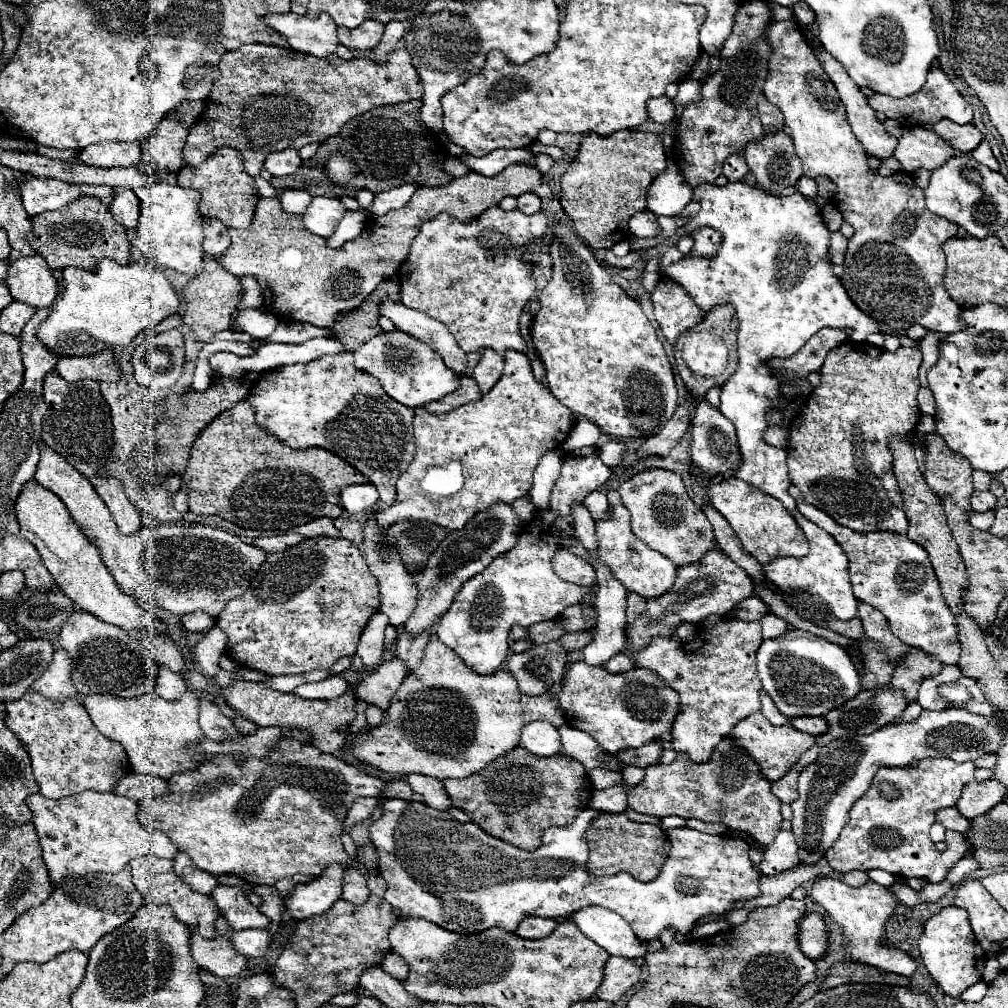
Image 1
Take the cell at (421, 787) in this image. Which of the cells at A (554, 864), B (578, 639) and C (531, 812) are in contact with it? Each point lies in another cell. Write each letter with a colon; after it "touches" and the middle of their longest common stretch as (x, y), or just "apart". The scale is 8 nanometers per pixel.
A: touches (430, 805)
B: apart
C: touches (447, 793)

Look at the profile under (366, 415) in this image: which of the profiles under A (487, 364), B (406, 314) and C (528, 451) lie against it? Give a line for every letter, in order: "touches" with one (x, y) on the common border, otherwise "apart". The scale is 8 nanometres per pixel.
A: apart
B: apart
C: touches (409, 462)

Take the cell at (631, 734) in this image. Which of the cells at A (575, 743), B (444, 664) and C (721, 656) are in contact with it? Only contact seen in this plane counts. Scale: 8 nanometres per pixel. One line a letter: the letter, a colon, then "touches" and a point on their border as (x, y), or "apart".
A: touches (591, 737)
B: touches (561, 709)
C: touches (669, 687)

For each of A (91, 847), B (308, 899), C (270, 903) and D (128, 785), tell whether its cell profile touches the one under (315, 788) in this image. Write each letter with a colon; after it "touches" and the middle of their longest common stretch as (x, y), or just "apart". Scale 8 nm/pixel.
A: touches (159, 831)
B: touches (331, 864)
C: touches (263, 884)
D: touches (160, 795)

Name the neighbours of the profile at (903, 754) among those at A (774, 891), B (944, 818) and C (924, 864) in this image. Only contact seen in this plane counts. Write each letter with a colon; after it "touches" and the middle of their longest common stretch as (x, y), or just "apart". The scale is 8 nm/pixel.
A: touches (812, 863)
B: apart
C: touches (860, 797)

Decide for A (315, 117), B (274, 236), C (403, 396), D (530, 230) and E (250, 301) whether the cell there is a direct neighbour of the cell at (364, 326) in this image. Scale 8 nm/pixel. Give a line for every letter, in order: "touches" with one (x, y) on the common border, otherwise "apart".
A: apart
B: touches (363, 302)
C: touches (366, 341)
D: touches (400, 287)
E: apart

